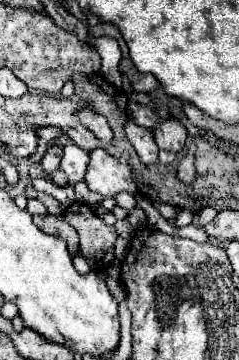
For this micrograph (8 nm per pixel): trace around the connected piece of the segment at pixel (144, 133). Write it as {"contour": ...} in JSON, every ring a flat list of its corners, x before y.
{"contour":[[128,122,126,124,126,136,130,140,130,144,134,146,134,150,138,152,140,160,144,164,150,164,150,162,156,162,158,160,158,146,152,138,152,132,144,126,138,126,134,122]]}

